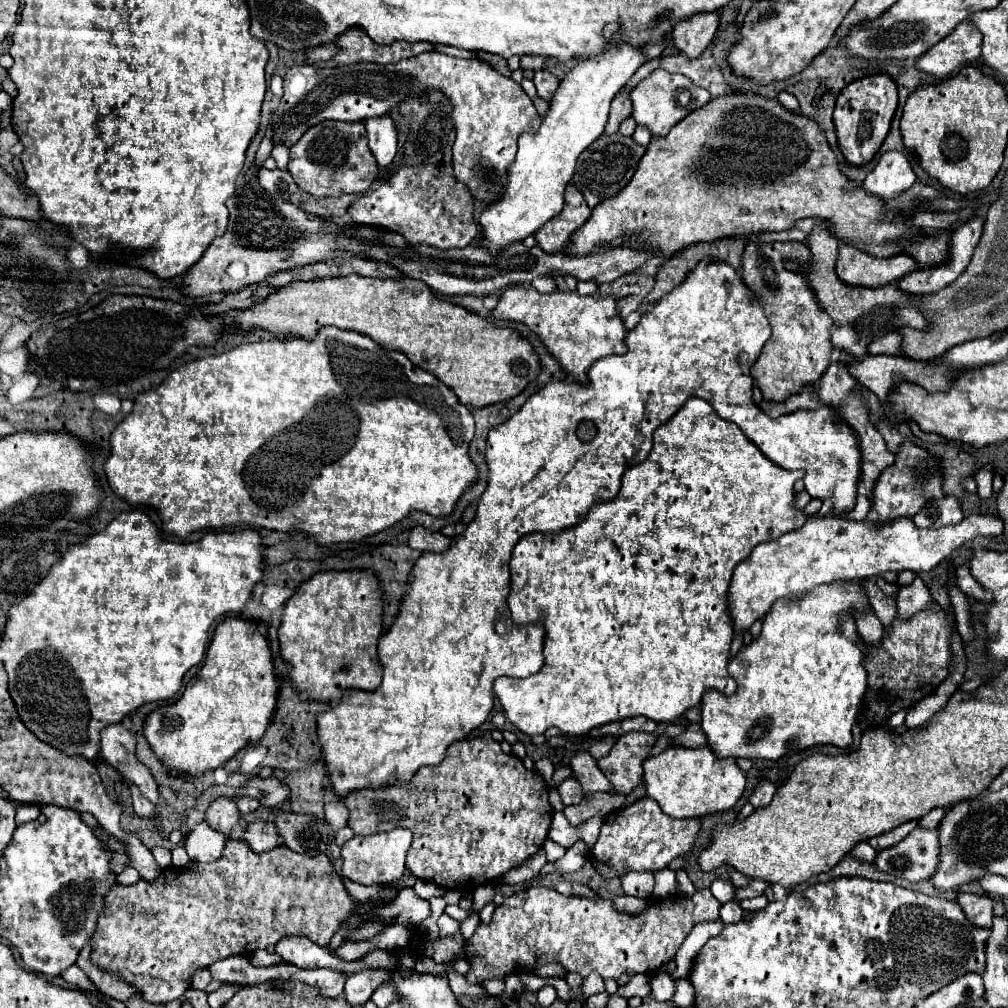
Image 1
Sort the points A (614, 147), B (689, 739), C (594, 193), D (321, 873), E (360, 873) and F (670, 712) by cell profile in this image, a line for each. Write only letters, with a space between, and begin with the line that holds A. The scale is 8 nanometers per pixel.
A C
B
D
E
F

